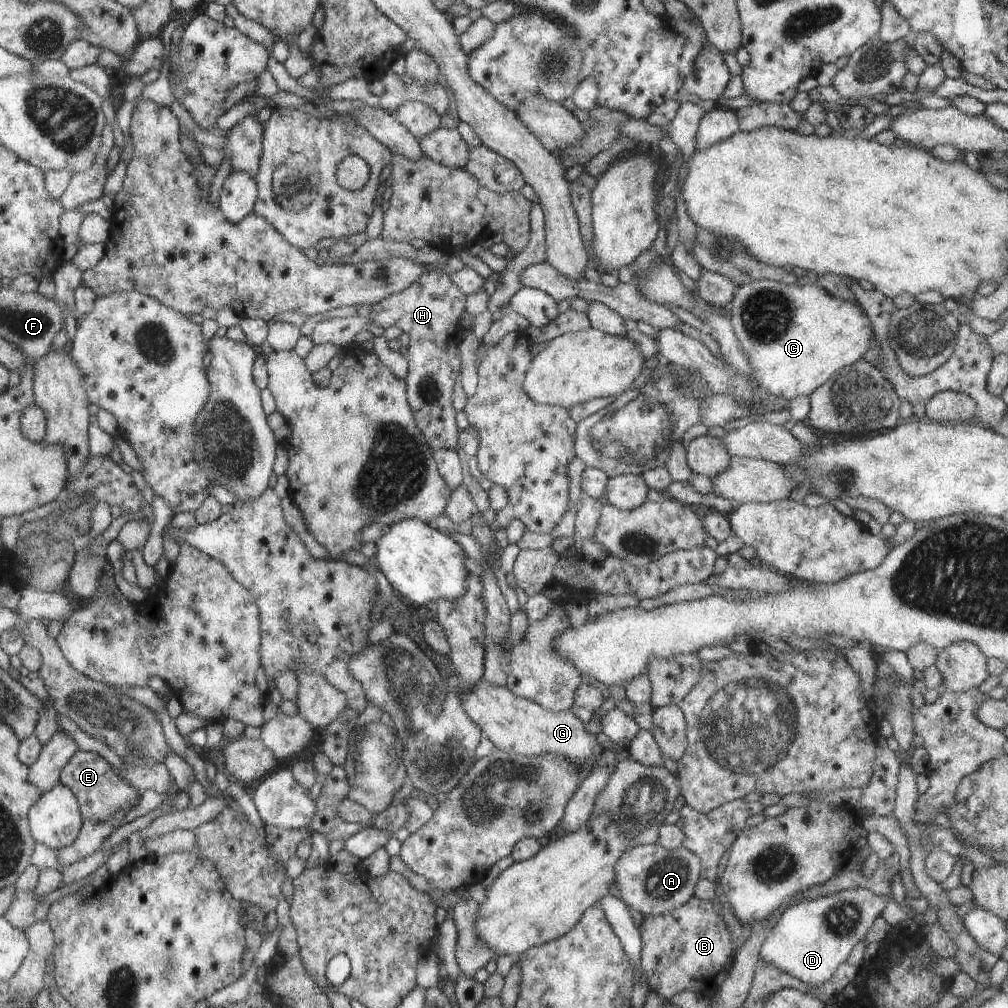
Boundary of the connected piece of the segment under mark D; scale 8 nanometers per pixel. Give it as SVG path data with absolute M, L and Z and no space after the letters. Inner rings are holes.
M865 887L812 901L794 902L781 911L781 916L770 928L760 948L760 960L811 987L823 986L835 976L839 966L847 962L854 946L865 939L886 904L884 898Z

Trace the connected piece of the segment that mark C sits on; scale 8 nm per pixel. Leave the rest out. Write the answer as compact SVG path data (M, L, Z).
M756 280L756 282L750 282L749 284L735 288L734 298L730 304L730 323L734 330L736 340L738 340L738 346L742 350L742 354L746 354L746 358L750 360L752 376L757 380L759 386L772 396L790 400L802 395L810 397L814 393L814 390L823 386L834 374L841 372L842 368L846 368L846 366L850 366L850 364L861 360L864 354L868 353L870 342L872 341L873 329L869 318L866 317L865 312L860 310L860 308L860 306L856 306L856 304L848 302L848 300L831 296L826 290L823 290L821 287L818 288L818 286L814 286L811 283L806 284L806 286L798 286L798 284L788 286L786 283L772 280Z

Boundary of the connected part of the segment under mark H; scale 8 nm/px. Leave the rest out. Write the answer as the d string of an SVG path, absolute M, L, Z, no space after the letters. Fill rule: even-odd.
M430 270L406 290L390 294L382 302L370 308L370 318L376 326L387 329L397 326L408 334L409 372L406 376L406 391L414 422L426 444L434 450L452 450L458 454L458 436L461 430L456 422L457 412L452 405L454 384L459 378L461 362L458 346L466 331L460 320L466 311L466 295L450 280L444 271ZM453 339L453 345L448 340Z

